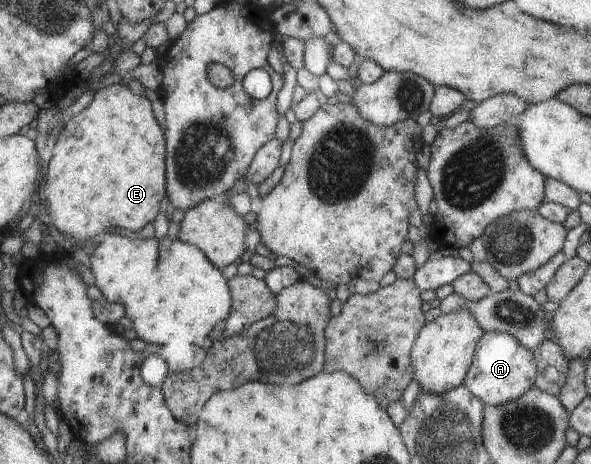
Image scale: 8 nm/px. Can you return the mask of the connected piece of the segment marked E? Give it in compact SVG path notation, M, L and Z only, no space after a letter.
M121 83L97 89L83 110L66 118L51 148L44 175L48 218L58 232L75 240L87 240L111 226L138 232L157 216L159 202L165 196L163 132L159 125L155 124L149 100Z

